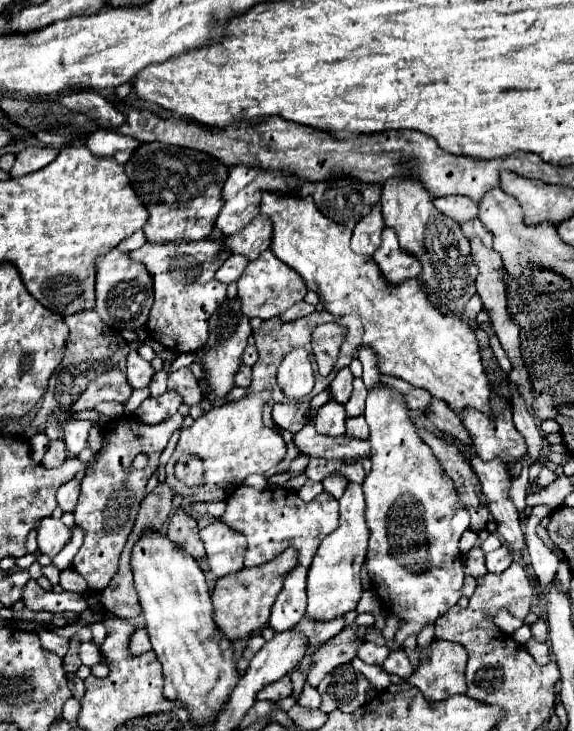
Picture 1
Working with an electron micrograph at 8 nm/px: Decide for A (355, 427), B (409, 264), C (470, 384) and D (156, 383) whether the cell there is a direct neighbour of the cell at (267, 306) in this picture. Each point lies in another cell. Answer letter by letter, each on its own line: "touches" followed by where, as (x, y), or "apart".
A: apart
B: apart
C: touches (290, 267)
D: apart

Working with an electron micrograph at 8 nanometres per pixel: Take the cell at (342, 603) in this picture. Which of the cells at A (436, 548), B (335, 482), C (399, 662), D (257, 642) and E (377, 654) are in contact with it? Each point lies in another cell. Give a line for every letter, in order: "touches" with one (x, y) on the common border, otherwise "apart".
A: touches (366, 522)
B: touches (344, 490)
C: apart
D: apart
E: apart

